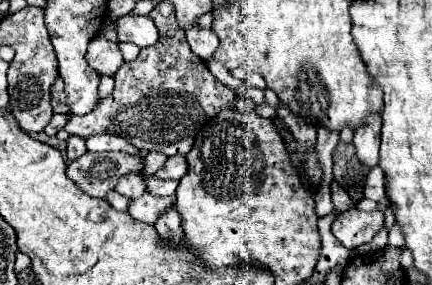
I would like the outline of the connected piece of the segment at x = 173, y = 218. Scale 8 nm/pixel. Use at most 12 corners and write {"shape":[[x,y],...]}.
{"shape":[[176,208],[154,224],[160,240],[178,246],[184,238]]}

